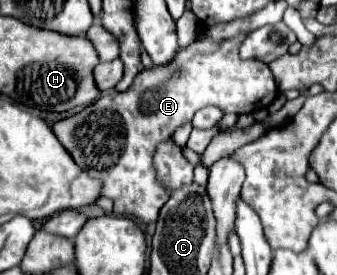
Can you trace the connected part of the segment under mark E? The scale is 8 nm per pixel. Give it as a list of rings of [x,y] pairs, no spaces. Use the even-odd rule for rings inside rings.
[[[202,29],[198,39],[188,49],[178,51],[170,65],[150,71],[142,69],[126,93],[106,93],[94,105],[52,125],[54,135],[72,159],[90,177],[102,181],[102,195],[114,201],[116,215],[134,215],[144,223],[158,219],[158,211],[168,201],[170,191],[156,181],[152,165],[154,149],[180,125],[192,121],[198,109],[212,105],[224,113],[244,115],[266,109],[278,97],[270,67],[262,61],[242,61],[238,57],[238,47],[244,37],[212,43]],[[112,111],[118,115],[112,115]]]

